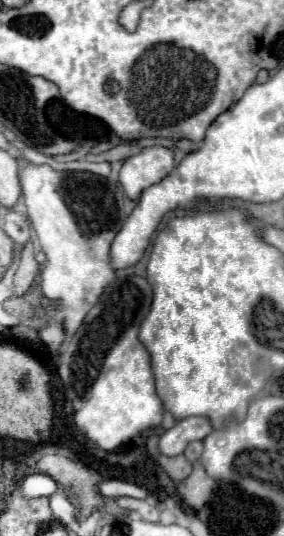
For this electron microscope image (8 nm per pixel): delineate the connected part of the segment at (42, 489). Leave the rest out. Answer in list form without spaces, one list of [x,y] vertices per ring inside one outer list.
[[[30,474],[22,482],[22,496],[24,498],[38,498],[38,496],[52,496],[56,492],[56,482],[46,474]]]

